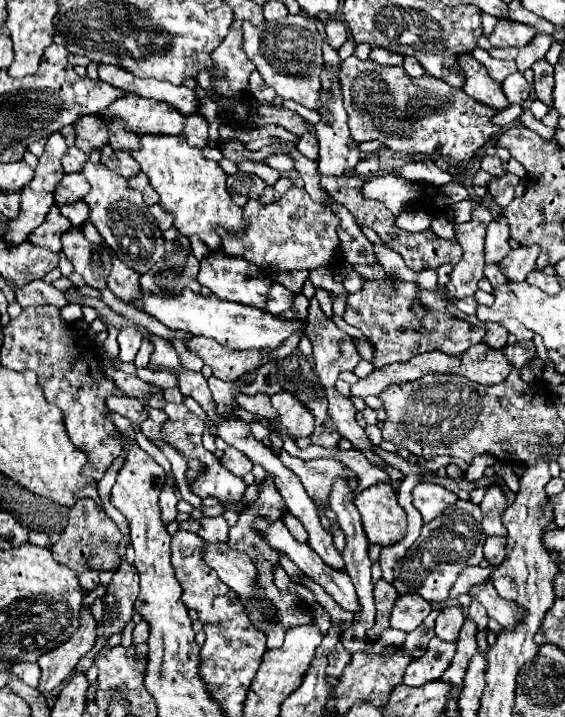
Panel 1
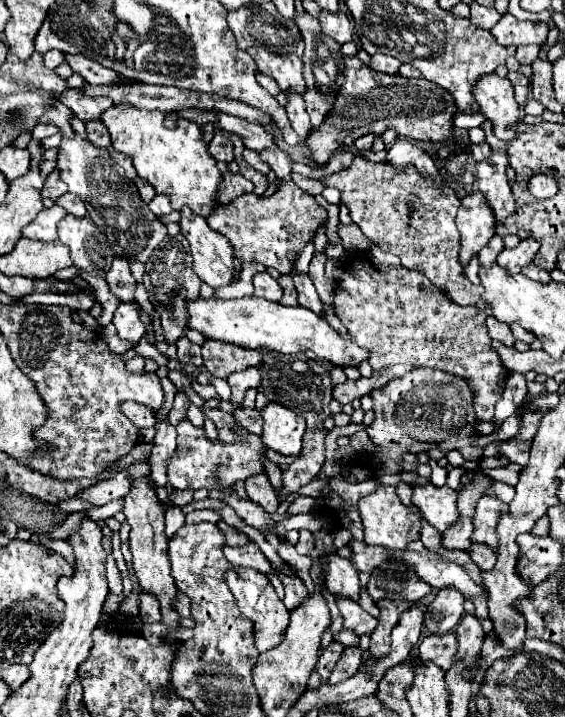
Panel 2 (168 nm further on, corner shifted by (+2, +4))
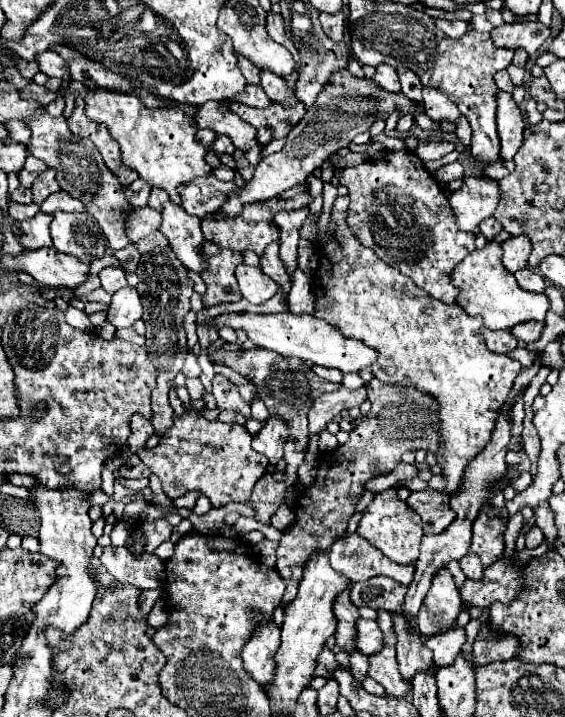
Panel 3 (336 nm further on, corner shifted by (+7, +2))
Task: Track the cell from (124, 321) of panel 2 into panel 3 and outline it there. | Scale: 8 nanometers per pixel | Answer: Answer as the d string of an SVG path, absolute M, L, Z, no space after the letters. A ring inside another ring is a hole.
M125 287L125 289L121 289L113 295L113 301L109 305L107 321L113 327L123 329L123 327L133 327L133 323L137 319L141 319L141 315L143 315L143 307L141 307L137 289Z

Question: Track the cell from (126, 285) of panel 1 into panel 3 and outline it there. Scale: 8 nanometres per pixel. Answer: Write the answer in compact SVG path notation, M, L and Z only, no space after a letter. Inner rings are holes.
M105 267L105 269L99 273L99 279L101 279L101 287L103 287L107 293L117 293L119 289L127 287L125 271L123 271L121 267Z

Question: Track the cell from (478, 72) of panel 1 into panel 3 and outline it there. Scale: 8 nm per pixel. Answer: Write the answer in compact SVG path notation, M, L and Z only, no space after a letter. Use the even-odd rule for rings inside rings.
M497 91L497 131L501 137L501 159L511 161L521 147L525 117L511 93Z

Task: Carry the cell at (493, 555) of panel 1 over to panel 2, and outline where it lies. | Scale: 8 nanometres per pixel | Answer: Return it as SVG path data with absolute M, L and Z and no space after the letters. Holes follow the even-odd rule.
M478 543L478 545L468 547L466 551L468 551L470 559L478 565L480 571L490 571L490 569L494 569L494 565L496 565L496 553L490 551L490 547Z

